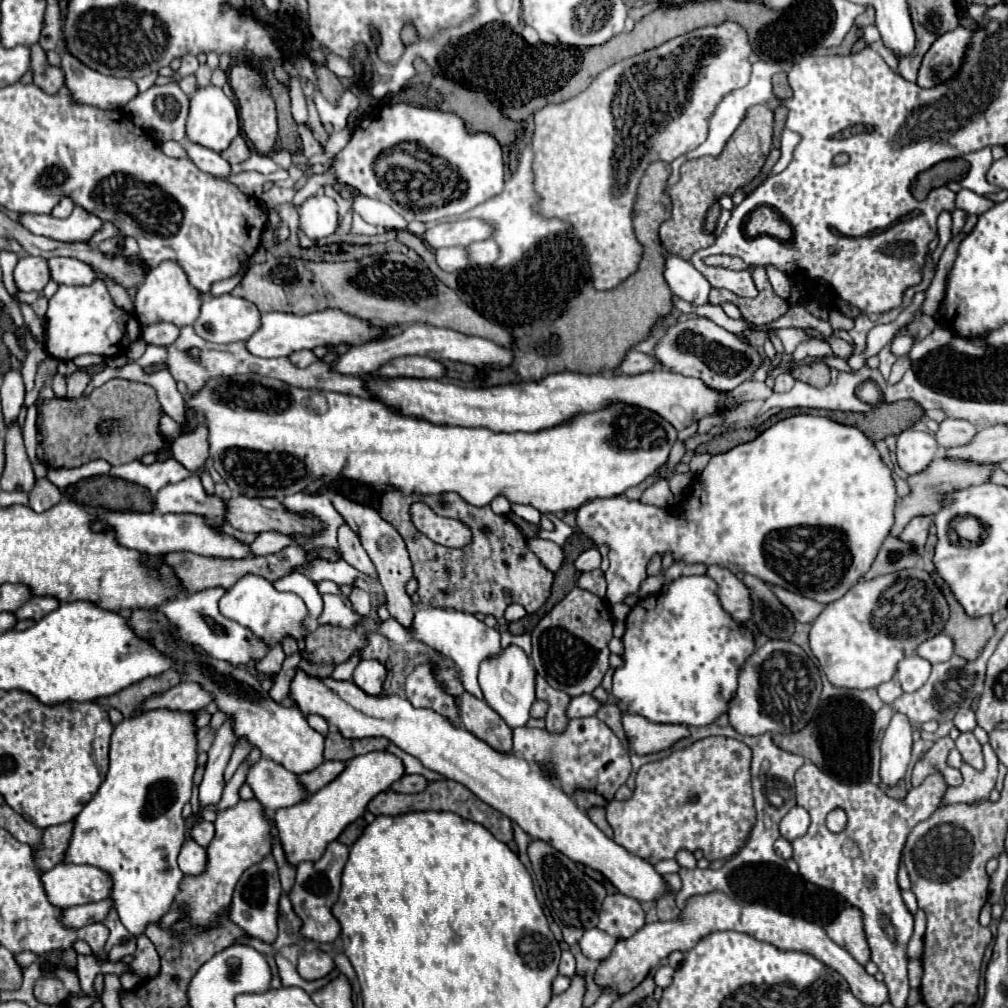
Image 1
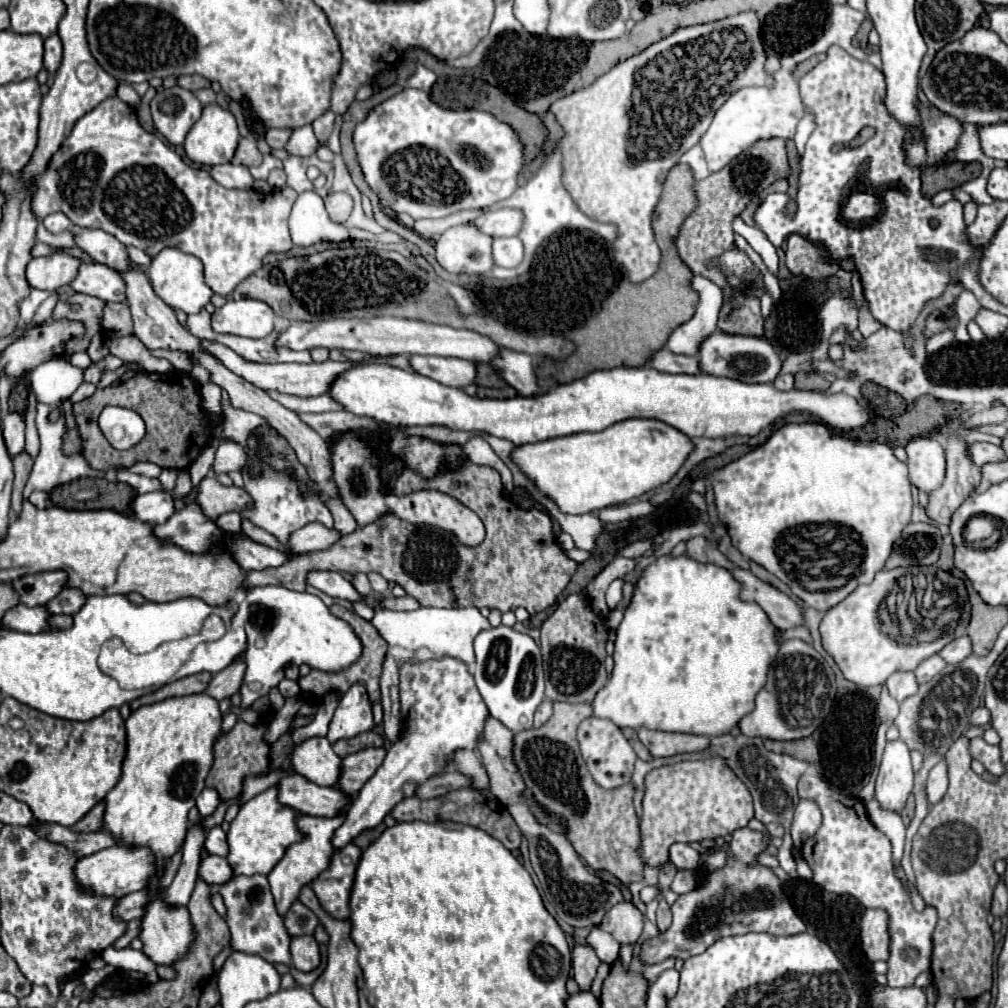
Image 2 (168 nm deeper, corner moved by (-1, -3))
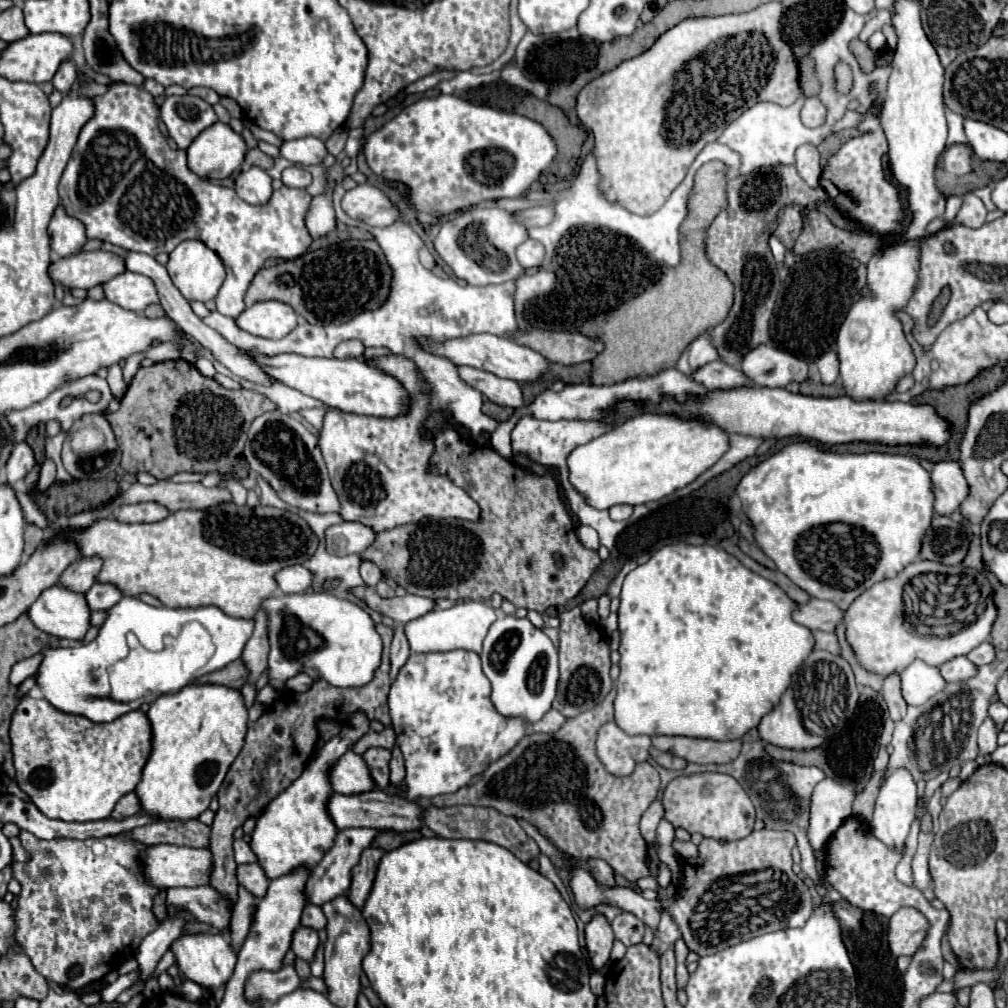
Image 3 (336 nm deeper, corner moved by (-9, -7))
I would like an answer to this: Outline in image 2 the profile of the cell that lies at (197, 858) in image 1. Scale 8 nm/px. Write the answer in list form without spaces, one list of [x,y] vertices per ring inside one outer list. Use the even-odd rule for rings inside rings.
[[[204,856],[198,866],[198,878],[206,880],[206,884],[224,884],[232,876],[228,862],[222,856]]]

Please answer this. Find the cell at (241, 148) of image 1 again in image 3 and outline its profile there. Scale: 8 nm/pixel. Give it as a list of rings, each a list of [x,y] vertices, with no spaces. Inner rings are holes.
[[[254,148],[254,150],[248,150],[246,160],[244,160],[244,166],[246,166],[246,168],[250,168],[250,166],[258,166],[258,168],[268,170],[268,168],[274,166],[274,158],[266,156],[260,148]]]

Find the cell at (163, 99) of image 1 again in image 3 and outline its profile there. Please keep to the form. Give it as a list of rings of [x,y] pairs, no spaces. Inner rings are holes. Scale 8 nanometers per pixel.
[[[168,96],[160,106],[160,118],[166,124],[178,148],[186,150],[190,142],[208,126],[218,122],[216,112],[198,96]]]

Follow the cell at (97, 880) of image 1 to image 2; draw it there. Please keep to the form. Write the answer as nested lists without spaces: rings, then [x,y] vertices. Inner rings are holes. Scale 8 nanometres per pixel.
[[[112,846],[102,852],[94,852],[84,856],[74,866],[76,884],[94,896],[106,898],[122,898],[130,892],[138,892],[146,886],[148,878],[154,874],[154,858],[148,848],[134,848],[134,846]]]

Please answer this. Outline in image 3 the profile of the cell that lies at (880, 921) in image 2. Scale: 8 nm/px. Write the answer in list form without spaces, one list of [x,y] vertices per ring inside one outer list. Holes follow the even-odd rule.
[[[900,908],[890,918],[888,942],[894,956],[912,956],[924,942],[930,924],[916,908]]]

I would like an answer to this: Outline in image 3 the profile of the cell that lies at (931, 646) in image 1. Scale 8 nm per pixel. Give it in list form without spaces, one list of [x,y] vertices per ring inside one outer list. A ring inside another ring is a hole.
[[[990,642],[980,644],[978,648],[974,648],[974,650],[968,654],[968,658],[970,658],[970,660],[976,664],[976,666],[990,664],[990,662],[994,660],[994,656],[996,656],[996,648],[994,648]]]

